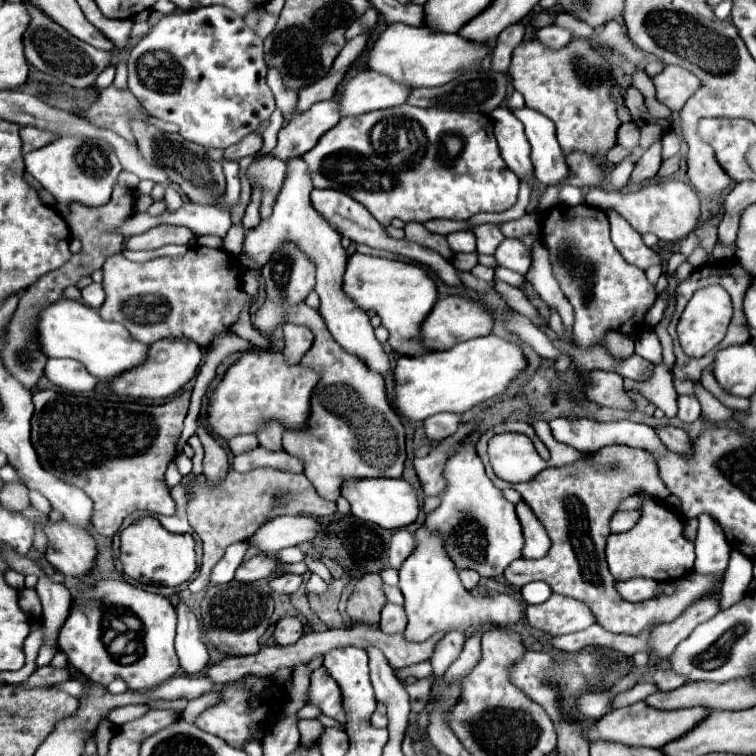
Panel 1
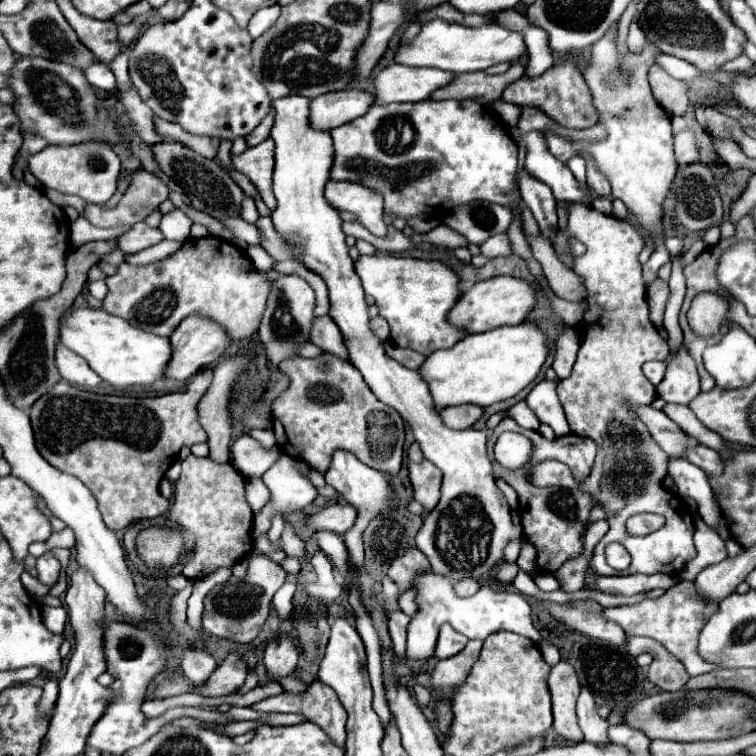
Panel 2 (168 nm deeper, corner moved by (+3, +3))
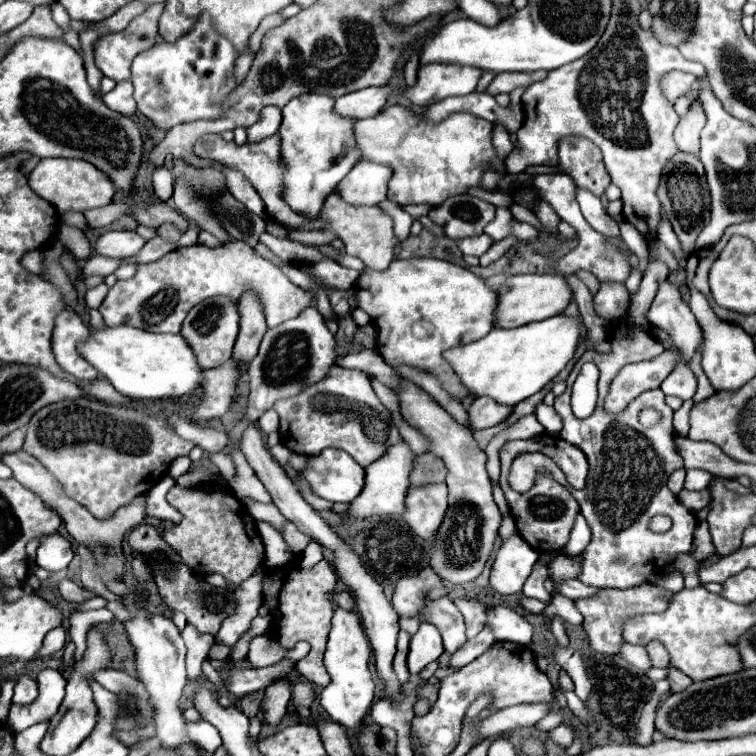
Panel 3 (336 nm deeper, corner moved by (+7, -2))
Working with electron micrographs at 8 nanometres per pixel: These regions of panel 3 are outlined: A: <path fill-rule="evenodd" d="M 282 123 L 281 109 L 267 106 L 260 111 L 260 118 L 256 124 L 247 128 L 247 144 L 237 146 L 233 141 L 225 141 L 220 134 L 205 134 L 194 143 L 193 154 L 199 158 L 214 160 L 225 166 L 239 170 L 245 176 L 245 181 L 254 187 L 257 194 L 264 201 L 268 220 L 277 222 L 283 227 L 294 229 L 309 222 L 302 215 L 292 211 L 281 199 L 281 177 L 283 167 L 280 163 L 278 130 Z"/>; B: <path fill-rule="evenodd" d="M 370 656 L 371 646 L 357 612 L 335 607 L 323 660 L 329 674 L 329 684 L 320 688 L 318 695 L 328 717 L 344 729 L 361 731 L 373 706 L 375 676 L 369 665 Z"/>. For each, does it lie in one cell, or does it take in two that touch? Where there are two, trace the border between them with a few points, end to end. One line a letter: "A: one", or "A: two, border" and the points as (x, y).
A: two, border (276, 135), (270, 135), (256, 143), (247, 143)
B: one

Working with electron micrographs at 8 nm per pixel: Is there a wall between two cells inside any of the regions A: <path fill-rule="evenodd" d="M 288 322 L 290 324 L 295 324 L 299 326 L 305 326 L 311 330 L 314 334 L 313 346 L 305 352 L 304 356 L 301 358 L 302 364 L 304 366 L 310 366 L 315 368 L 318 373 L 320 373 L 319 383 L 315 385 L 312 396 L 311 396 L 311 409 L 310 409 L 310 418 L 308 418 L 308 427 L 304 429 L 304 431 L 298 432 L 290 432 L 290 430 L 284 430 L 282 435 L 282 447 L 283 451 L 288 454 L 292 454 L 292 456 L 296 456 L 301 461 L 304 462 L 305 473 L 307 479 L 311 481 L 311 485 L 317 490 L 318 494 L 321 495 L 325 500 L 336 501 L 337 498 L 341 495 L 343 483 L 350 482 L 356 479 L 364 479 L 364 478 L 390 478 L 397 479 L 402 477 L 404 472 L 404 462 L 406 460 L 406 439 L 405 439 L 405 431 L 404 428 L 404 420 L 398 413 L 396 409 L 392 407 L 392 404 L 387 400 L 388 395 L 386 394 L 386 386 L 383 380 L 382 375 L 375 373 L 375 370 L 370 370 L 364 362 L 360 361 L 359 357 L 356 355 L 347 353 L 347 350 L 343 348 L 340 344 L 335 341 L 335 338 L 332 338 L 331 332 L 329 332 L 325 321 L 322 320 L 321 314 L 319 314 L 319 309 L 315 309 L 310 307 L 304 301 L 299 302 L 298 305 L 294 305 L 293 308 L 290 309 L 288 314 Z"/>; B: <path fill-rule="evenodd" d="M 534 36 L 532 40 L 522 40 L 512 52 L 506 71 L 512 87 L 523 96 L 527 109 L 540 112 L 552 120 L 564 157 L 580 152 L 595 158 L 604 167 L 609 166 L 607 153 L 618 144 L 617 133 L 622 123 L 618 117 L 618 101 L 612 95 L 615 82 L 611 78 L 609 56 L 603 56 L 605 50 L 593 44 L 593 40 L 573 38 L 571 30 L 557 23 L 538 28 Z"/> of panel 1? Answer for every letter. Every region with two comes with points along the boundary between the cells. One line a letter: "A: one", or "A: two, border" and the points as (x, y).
A: one
B: two, border (535, 38), (554, 48), (562, 46), (573, 38)

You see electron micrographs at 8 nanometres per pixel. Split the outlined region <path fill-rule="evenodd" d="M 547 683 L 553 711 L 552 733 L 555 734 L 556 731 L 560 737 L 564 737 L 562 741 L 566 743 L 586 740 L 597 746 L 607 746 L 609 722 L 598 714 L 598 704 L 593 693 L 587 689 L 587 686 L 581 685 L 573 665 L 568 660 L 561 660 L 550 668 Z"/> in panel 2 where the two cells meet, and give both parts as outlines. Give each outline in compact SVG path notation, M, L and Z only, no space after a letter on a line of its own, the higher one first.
M561 660L550 668L547 683L553 711L552 733L556 731L566 743L581 742L584 737L576 713L581 683L573 665Z
M581 685L577 700L576 713L584 740L597 746L607 746L609 722L598 714L598 704L587 686Z

